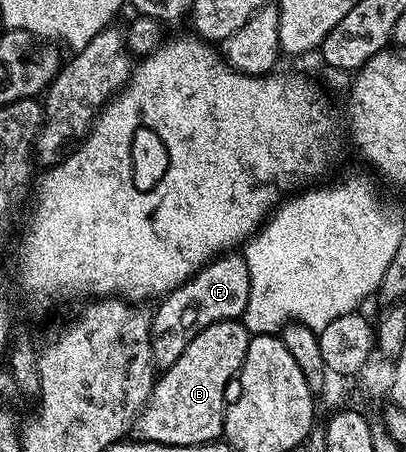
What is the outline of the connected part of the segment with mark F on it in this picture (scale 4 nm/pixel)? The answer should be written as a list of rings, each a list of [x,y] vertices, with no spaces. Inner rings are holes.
[[[226,252],[220,258],[208,262],[198,274],[188,278],[179,288],[165,295],[156,303],[149,324],[149,339],[154,367],[164,368],[175,364],[179,356],[195,340],[203,328],[216,322],[240,319],[247,308],[247,292],[251,290],[251,278],[247,276],[247,264],[237,252]]]

